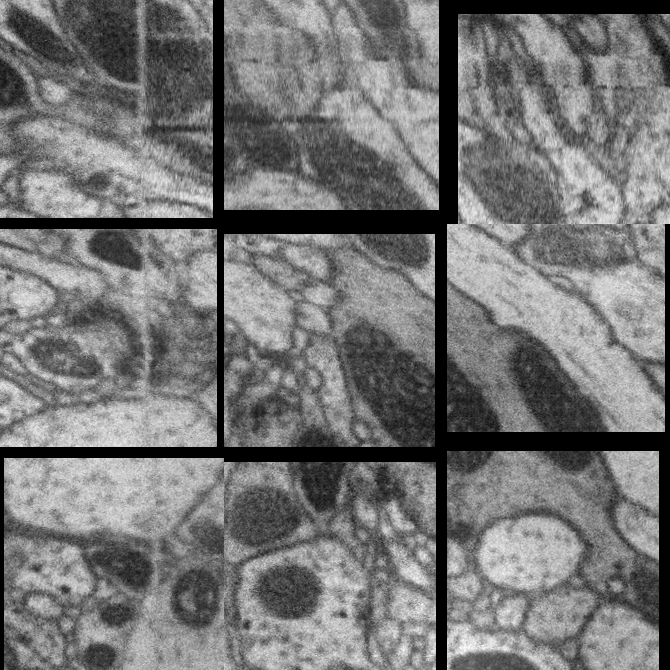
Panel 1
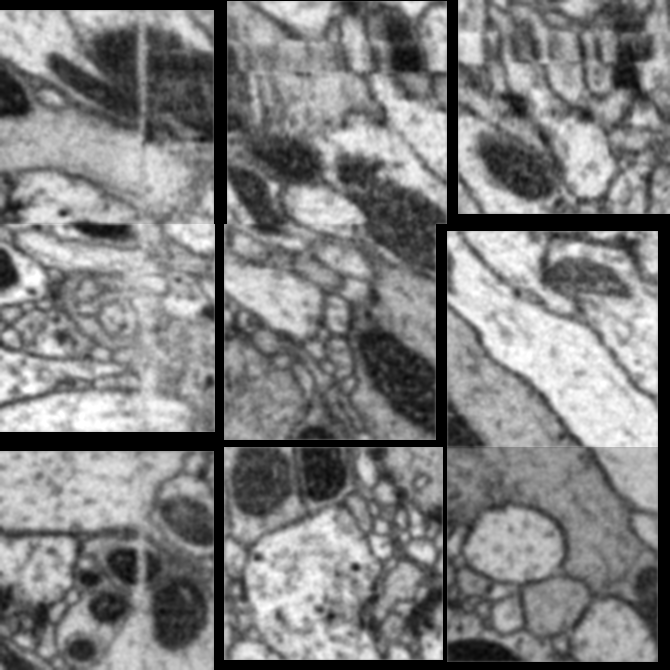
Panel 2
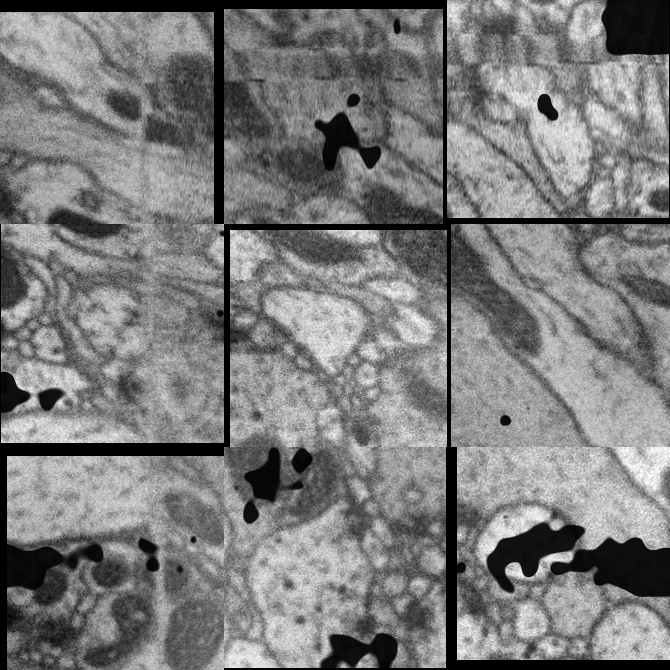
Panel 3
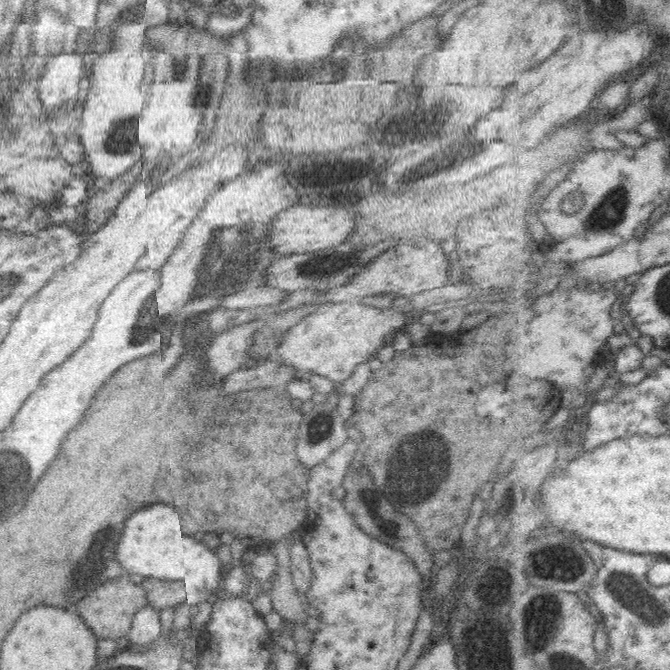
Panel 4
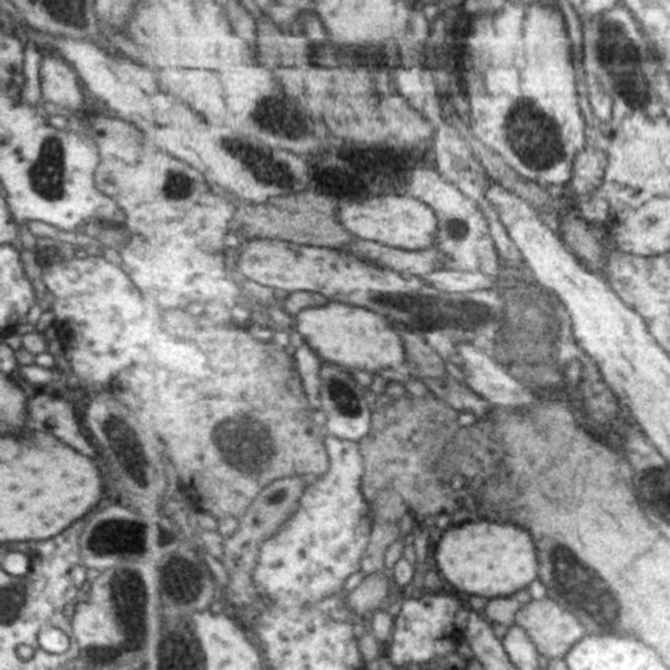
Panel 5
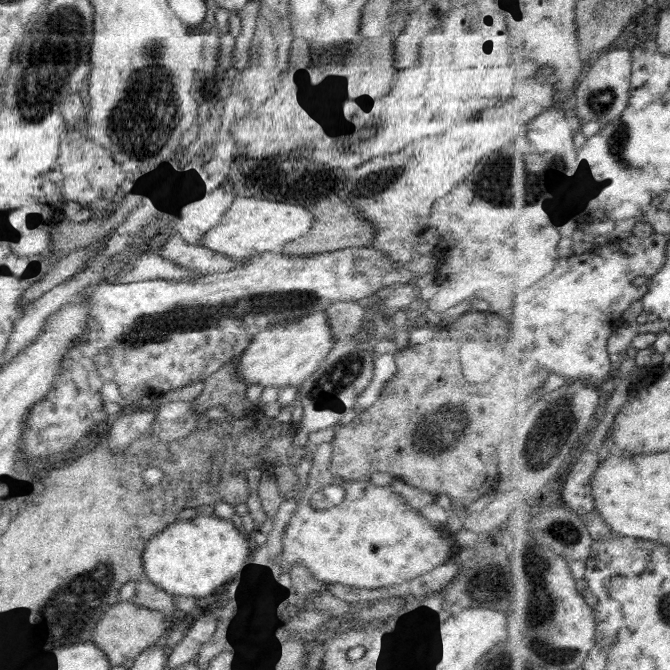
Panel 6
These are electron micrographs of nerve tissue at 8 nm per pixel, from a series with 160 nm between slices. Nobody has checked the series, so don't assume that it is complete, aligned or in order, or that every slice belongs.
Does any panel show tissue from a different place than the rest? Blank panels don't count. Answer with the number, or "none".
none

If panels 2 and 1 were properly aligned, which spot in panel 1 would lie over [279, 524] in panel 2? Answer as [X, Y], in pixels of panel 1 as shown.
[273, 550]

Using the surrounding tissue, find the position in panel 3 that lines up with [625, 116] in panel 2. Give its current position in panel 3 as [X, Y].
[613, 120]

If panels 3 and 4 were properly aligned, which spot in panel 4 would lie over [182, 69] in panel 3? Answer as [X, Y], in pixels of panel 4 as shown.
[477, 72]

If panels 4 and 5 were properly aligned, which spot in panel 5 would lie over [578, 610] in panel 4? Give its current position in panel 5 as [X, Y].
[91, 596]

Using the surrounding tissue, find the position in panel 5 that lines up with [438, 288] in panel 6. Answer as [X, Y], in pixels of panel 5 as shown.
[231, 288]

